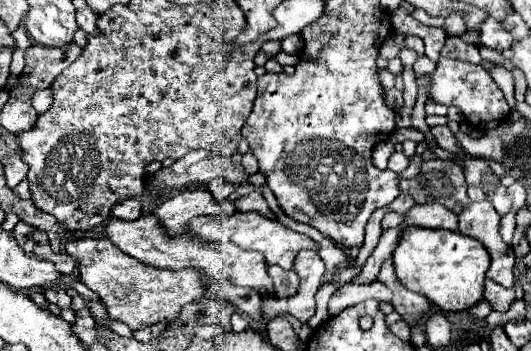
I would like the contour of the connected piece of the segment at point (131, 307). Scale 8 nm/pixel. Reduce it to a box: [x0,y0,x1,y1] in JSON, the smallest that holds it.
[64,239,208,329]

